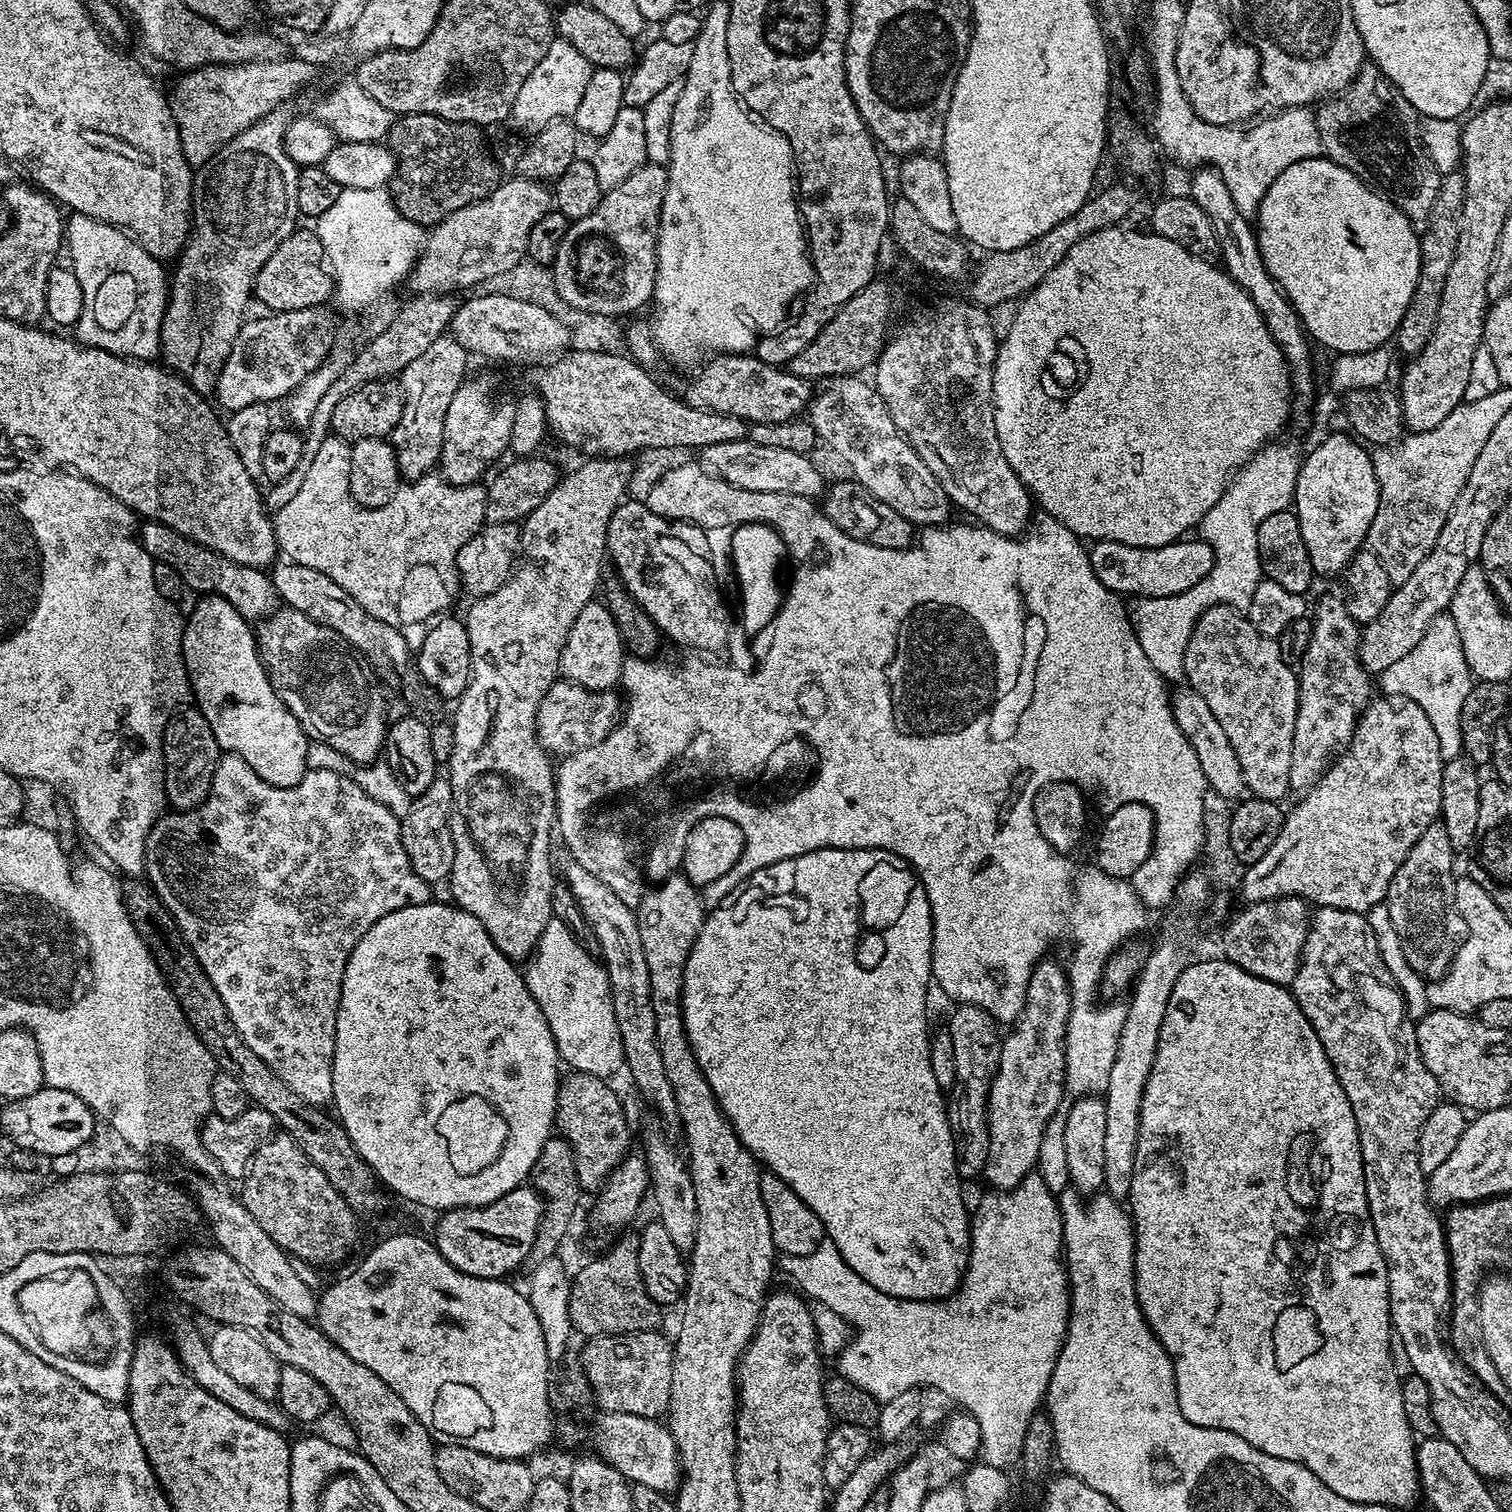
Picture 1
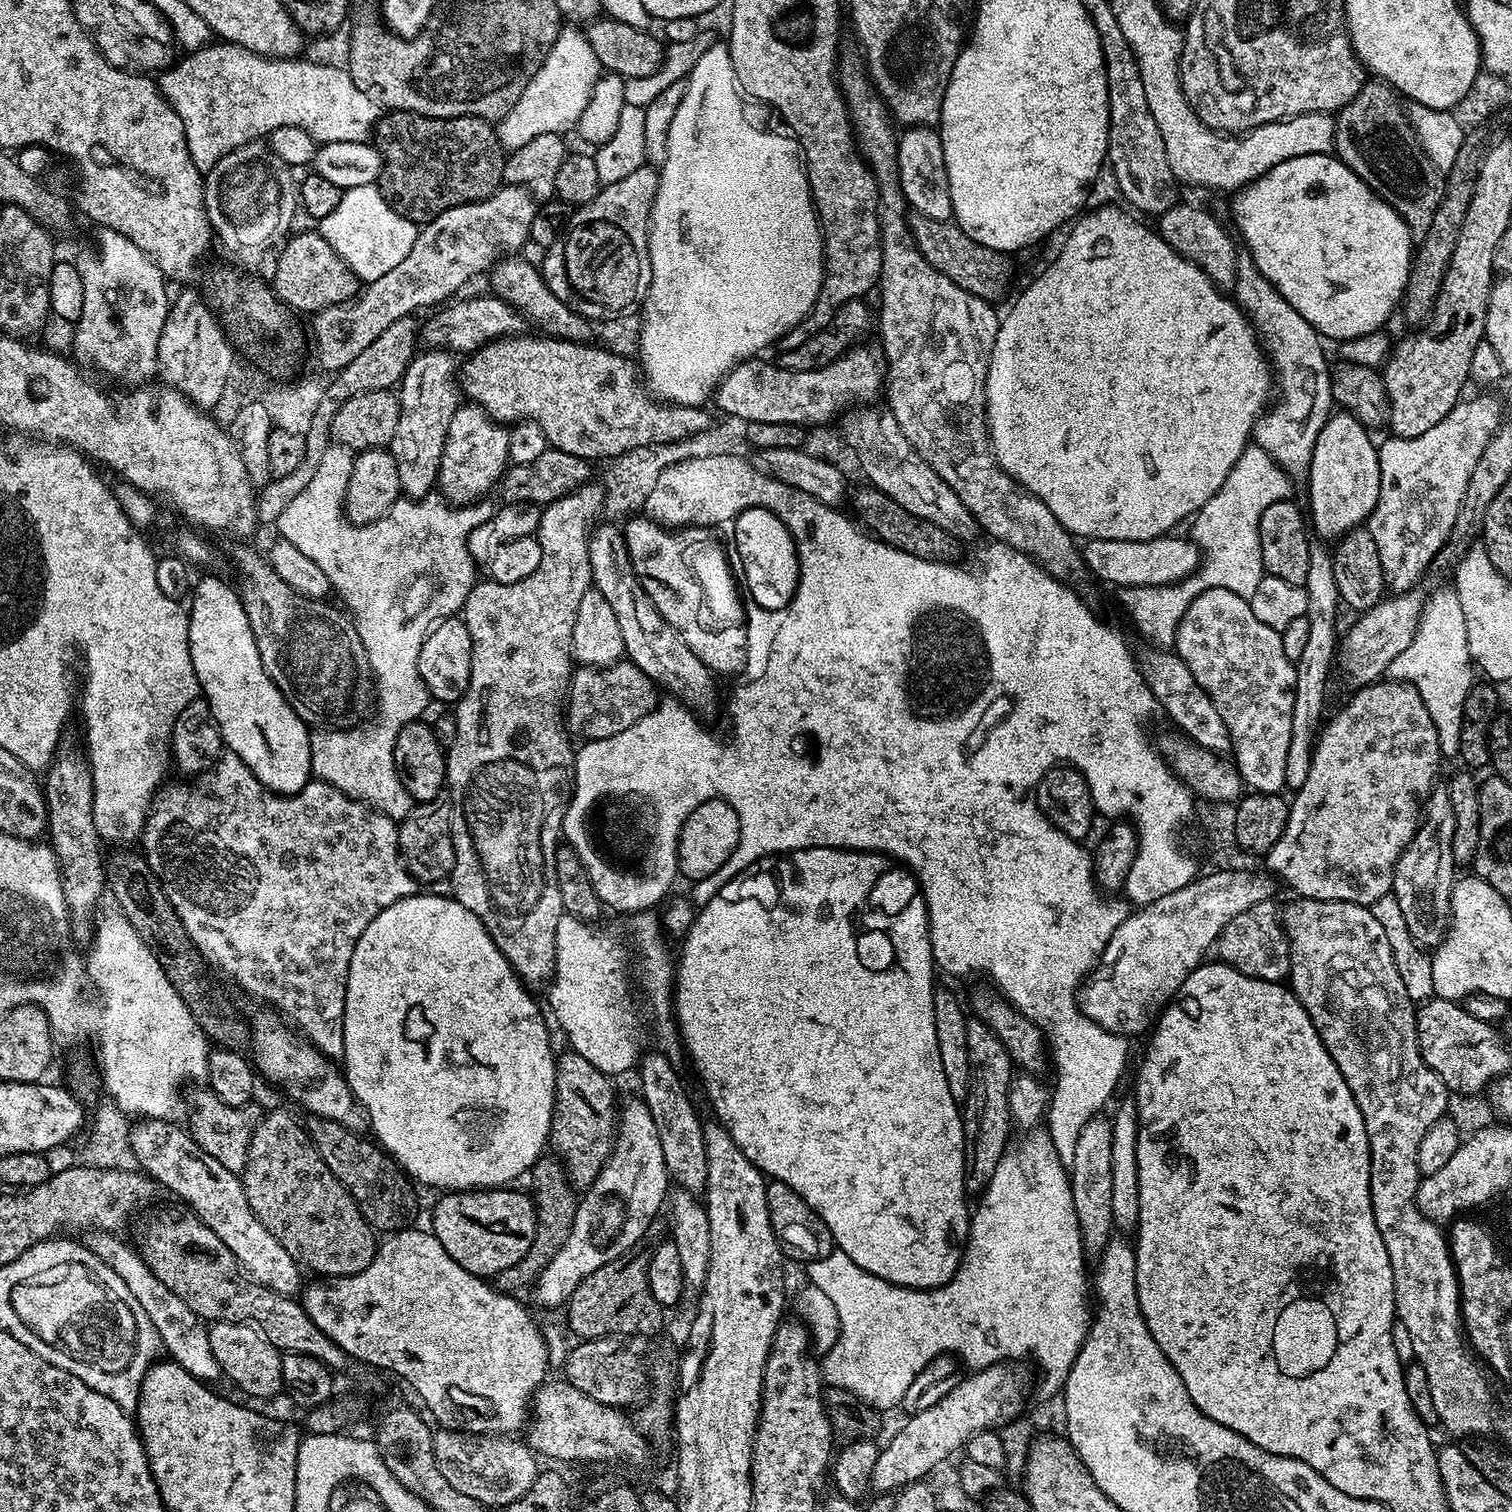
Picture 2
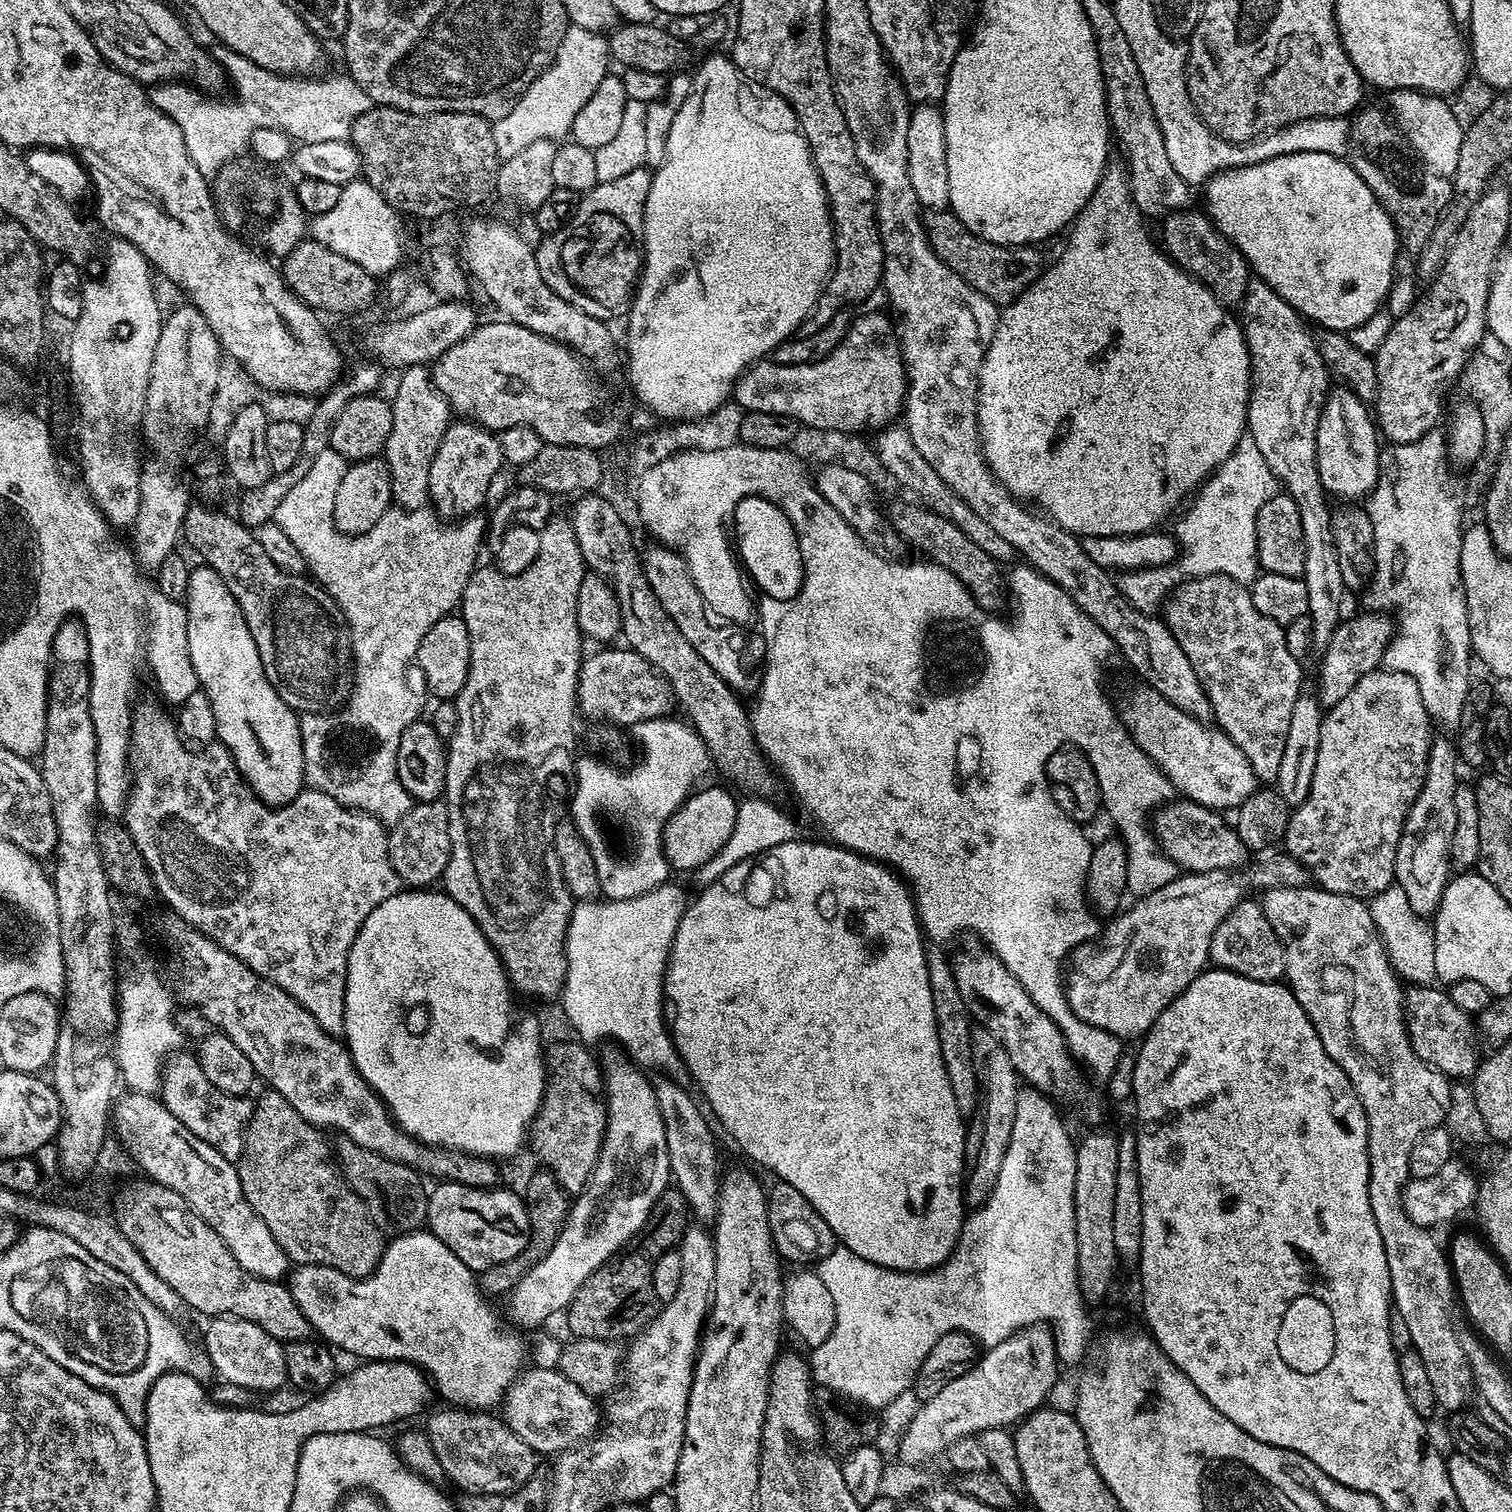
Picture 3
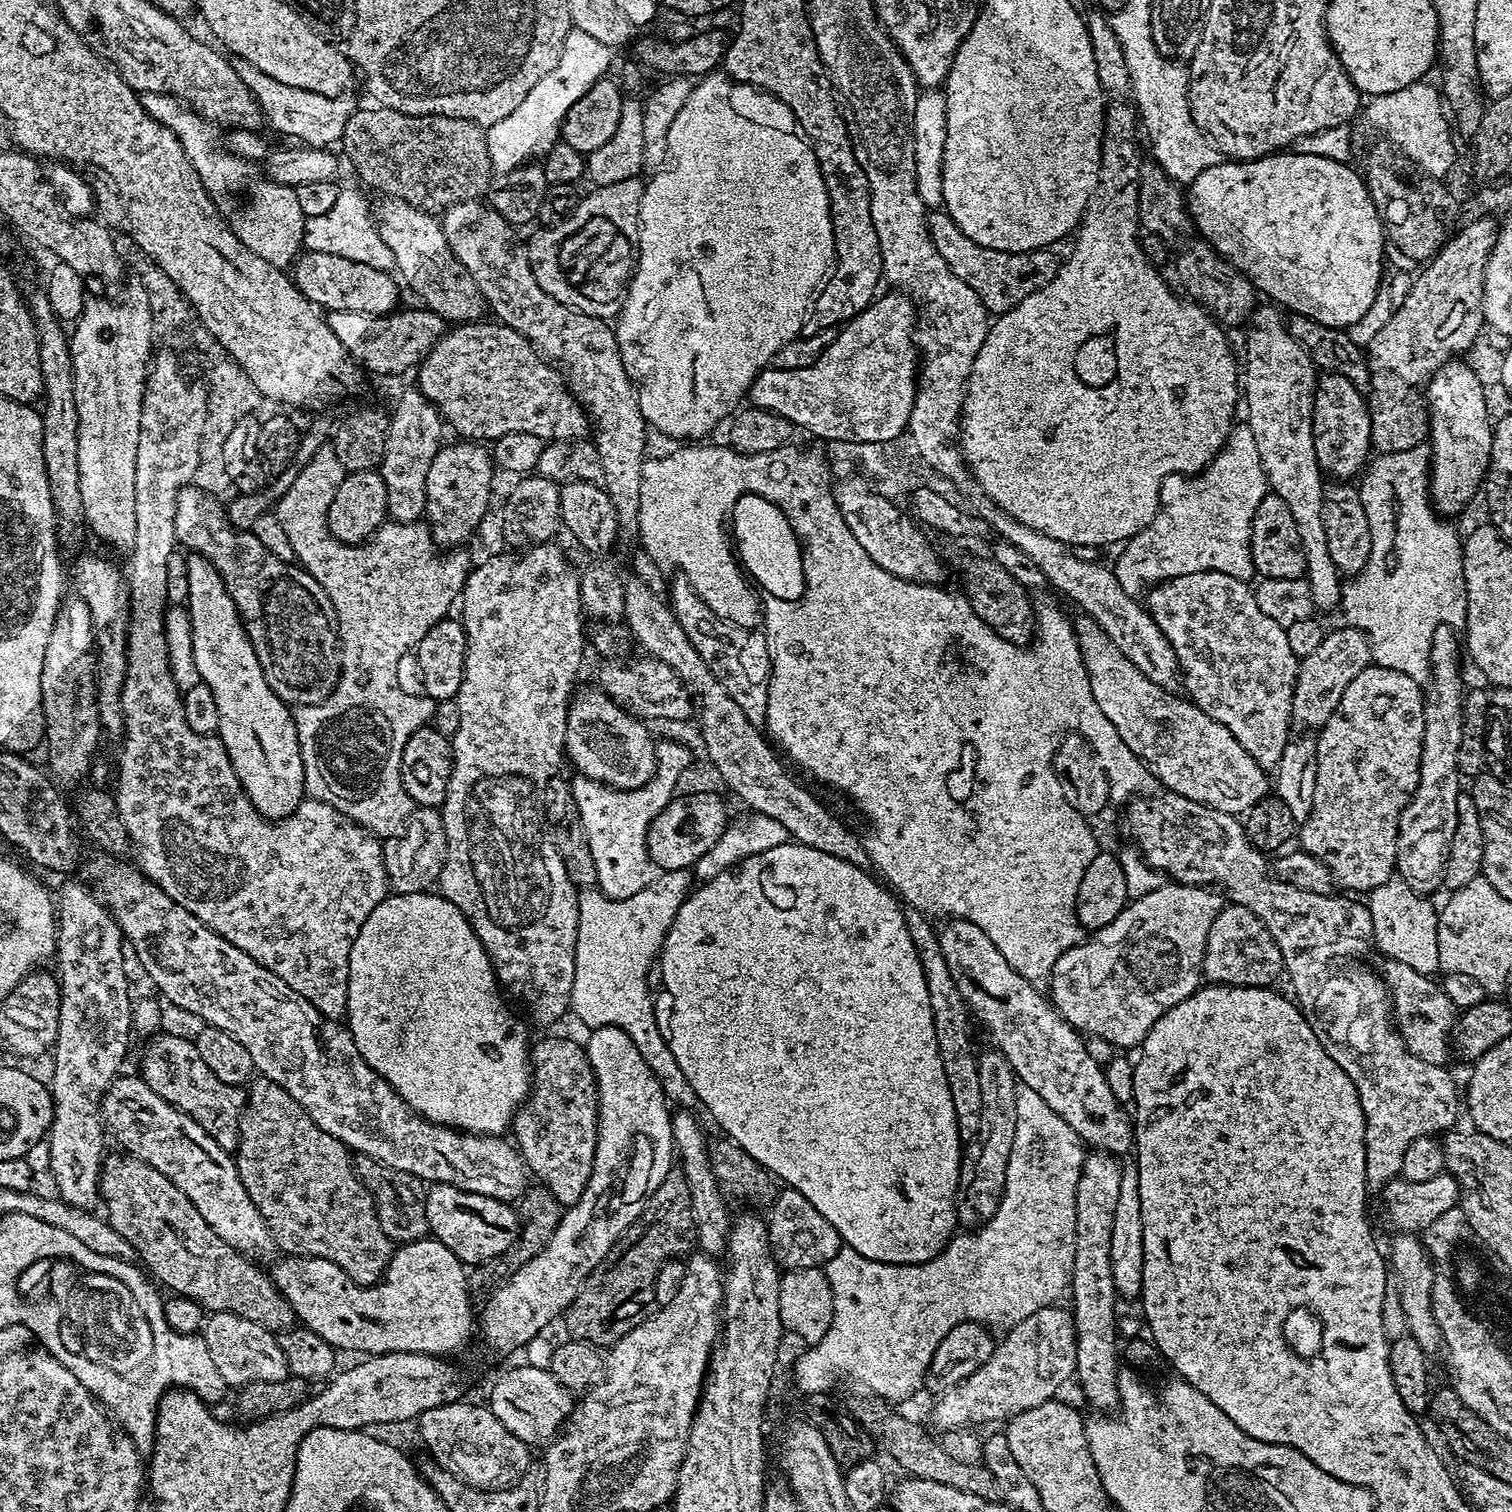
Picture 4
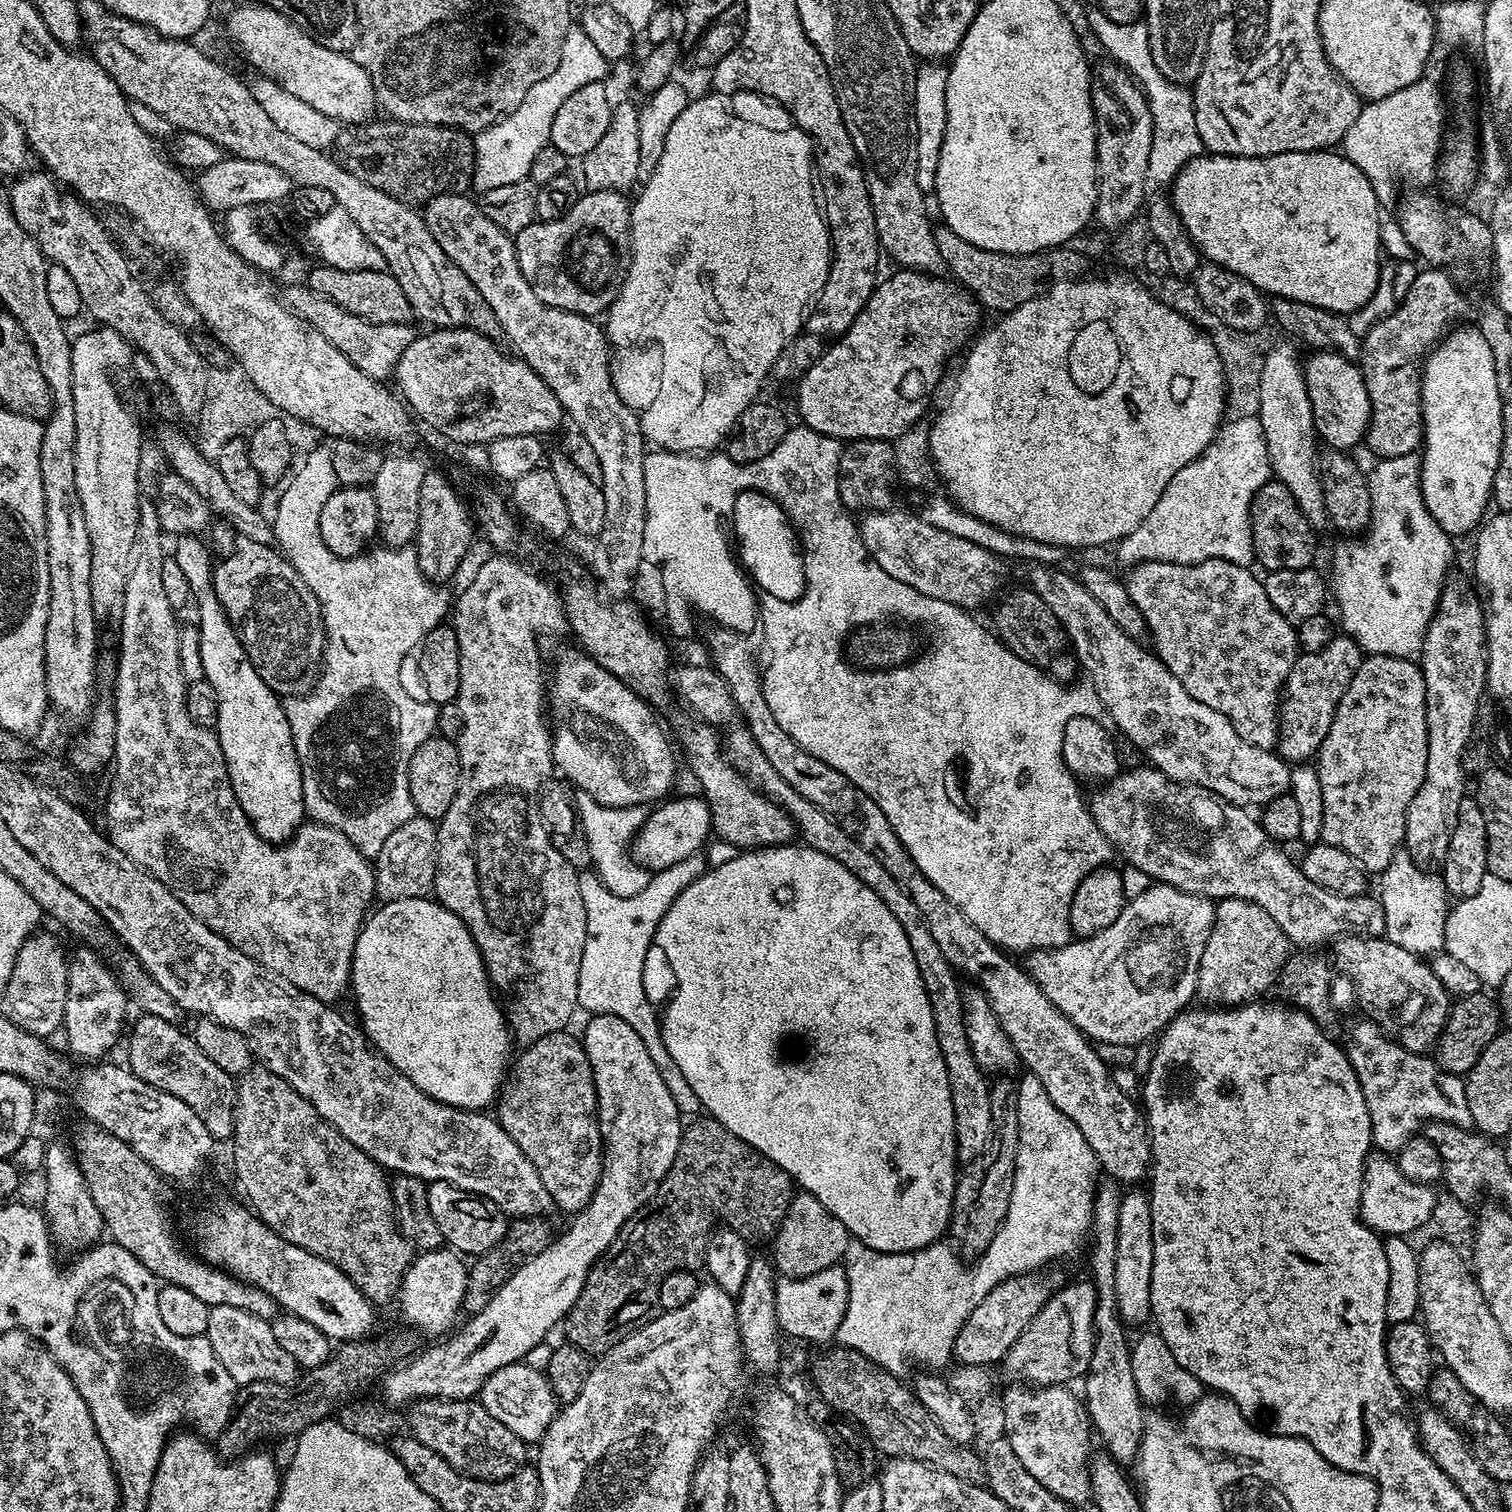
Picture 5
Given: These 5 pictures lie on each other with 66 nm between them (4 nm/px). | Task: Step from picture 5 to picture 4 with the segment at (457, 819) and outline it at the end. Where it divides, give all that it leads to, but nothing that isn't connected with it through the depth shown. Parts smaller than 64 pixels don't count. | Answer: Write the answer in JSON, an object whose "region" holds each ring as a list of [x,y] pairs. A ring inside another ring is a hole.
{"region":[[[444,806],[440,808],[440,813],[442,814],[442,826],[446,826],[446,862],[442,862],[442,870],[440,871],[439,895],[454,902],[454,906],[458,906],[458,910],[462,910],[462,918],[466,918],[466,922],[470,922],[478,942],[482,942],[483,947],[492,944],[492,948],[484,949],[493,960],[494,944],[498,944],[496,934],[509,933],[496,926],[494,919],[490,918],[486,902],[483,900],[482,890],[479,889],[478,879],[475,878],[474,866],[471,865],[471,844],[468,841],[468,812],[464,806],[458,806],[453,812],[448,809],[448,806]]]}

